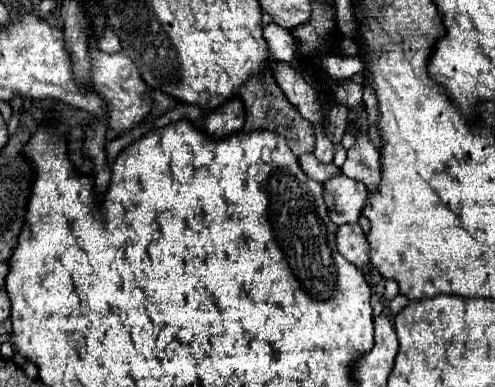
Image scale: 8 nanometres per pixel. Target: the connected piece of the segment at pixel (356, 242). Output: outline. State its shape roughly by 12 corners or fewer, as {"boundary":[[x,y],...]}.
{"boundary":[[358,223],[338,227],[336,243],[356,267],[370,263],[370,245]]}

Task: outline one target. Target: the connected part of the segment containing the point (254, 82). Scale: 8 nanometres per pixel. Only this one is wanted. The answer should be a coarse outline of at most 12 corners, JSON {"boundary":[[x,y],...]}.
{"boundary":[[272,71],[240,87],[244,131],[270,129],[296,155],[314,153],[314,125],[276,85]]}

